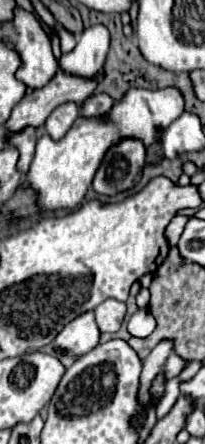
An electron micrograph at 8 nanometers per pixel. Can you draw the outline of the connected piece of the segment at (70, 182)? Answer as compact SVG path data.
M175 86L155 88L155 90L151 90L151 88L131 88L129 92L125 92L125 96L121 100L115 100L113 108L105 116L99 116L99 118L79 116L75 120L75 124L69 128L69 132L59 142L51 140L49 134L43 134L37 140L37 150L35 150L35 156L33 156L33 162L31 162L31 170L25 176L25 182L23 184L25 186L31 186L37 192L37 200L39 200L41 208L45 208L45 210L75 208L83 200L83 196L87 194L87 190L89 190L89 186L93 182L93 176L95 176L95 172L97 172L97 168L99 168L105 152L113 144L119 144L125 138L135 138L135 140L141 140L145 146L151 146L153 142L159 140L161 130L165 130L183 112L185 112L185 100L183 100L181 90L175 88Z

